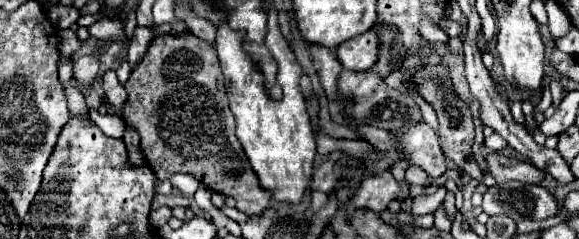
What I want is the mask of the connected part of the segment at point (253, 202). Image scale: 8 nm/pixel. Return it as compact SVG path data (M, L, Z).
M191 32L161 34L153 38L145 58L133 68L125 90L129 94L129 100L125 104L125 120L141 134L141 150L157 178L167 180L173 174L191 174L211 192L231 196L239 212L247 216L263 214L271 198L269 194L265 194L265 190L261 190L257 176L253 174L235 136L235 118L227 104L219 58L207 42Z

